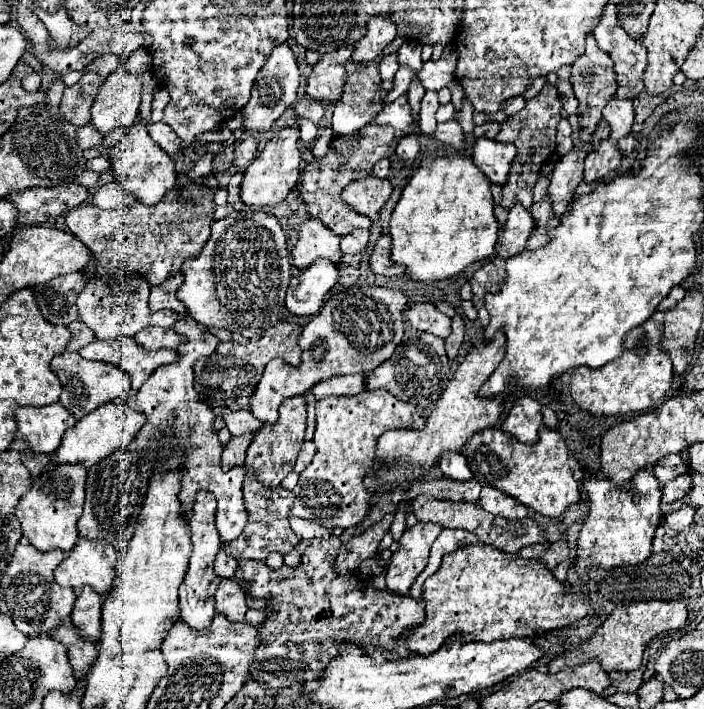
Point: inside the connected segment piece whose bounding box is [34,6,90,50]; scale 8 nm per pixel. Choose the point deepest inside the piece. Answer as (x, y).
(62, 33)

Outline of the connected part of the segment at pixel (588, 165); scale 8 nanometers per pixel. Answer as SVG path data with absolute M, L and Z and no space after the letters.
M612 138L602 140L598 150L592 150L586 160L584 160L584 180L590 182L600 182L606 176L614 174L620 166L622 154L618 154L616 142Z

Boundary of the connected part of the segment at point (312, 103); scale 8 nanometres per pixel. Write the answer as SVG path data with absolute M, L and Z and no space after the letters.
M298 98L296 100L296 112L308 120L312 120L314 124L318 124L322 120L324 114L324 106L318 100L310 100L310 98Z

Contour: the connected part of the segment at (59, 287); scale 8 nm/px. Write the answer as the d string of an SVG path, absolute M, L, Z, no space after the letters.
M72 272L52 278L42 286L36 286L34 294L42 316L52 324L62 324L62 326L78 322L80 316L76 310L76 298L84 288L84 282L86 280L82 272Z

